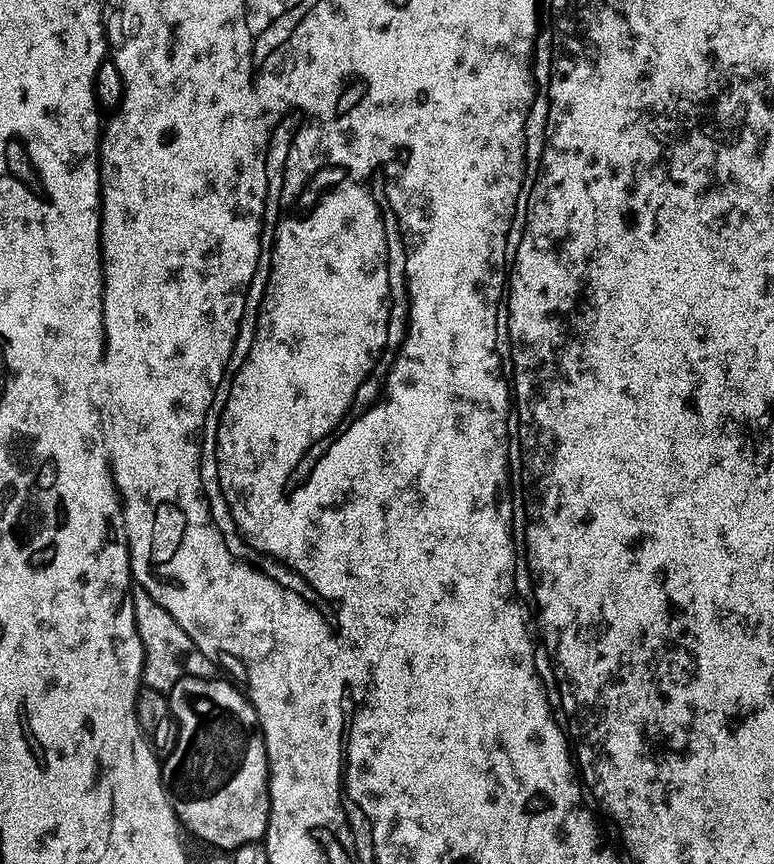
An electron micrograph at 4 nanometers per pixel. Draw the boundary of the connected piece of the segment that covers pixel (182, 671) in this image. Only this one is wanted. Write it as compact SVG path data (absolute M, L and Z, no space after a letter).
M140 577L133 579L132 600L135 602L135 620L139 637L144 644L145 687L168 696L174 686L187 676L203 680L213 679L217 675L217 663L194 645L193 639L158 602L155 602L147 593L147 589L148 584L144 584Z

